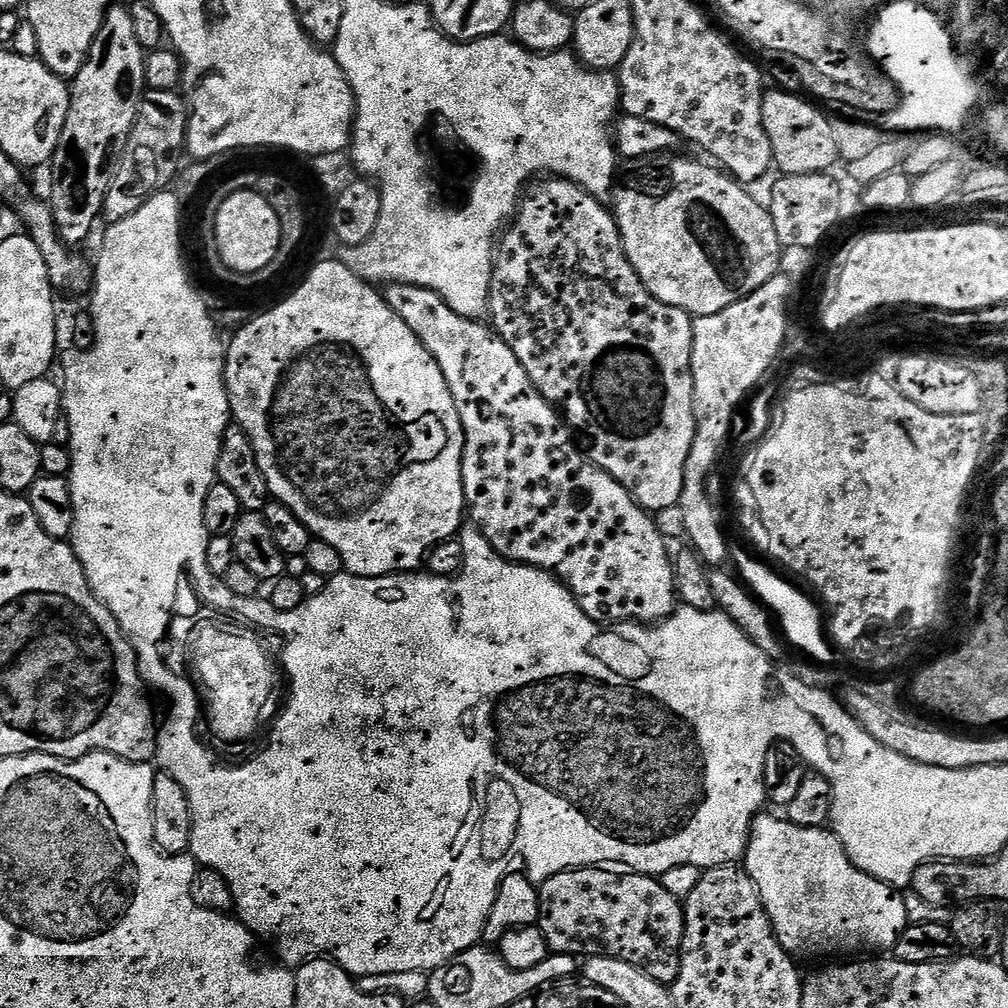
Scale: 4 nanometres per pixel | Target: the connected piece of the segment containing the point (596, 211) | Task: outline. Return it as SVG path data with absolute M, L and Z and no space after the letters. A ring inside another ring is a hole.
M548 178L543 182L533 183L527 189L526 196L527 200L529 196L528 216L520 214L511 221L510 227L503 233L494 253L494 267L488 295L488 316L491 327L496 335L503 338L506 346L514 350L514 358L522 362L538 394L542 394L542 398L546 398L546 402L560 413L564 423L572 429L573 433L580 435L581 432L584 435L582 438L579 437L578 444L591 464L610 474L610 478L617 480L635 498L637 504L641 504L645 512L657 514L656 512L664 512L667 508L675 509L682 498L682 478L686 474L686 458L690 458L690 450L694 446L696 437L692 381L693 317L674 306L666 306L666 302L658 302L658 298L654 298L650 290L646 290L634 266L630 266L626 258L615 215L605 205L604 209L600 205L603 203L597 197L591 196L585 188L569 180Z

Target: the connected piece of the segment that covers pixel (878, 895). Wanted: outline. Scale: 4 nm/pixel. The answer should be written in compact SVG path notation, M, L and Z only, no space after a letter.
M761 814L752 821L752 829L748 831L742 867L754 886L758 886L762 906L770 918L778 942L793 958L840 958L843 952L880 954L883 948L895 949L898 938L909 925L903 895L891 884L884 884L854 867L836 833L827 827L807 828L795 825L787 818L779 820L776 816Z

